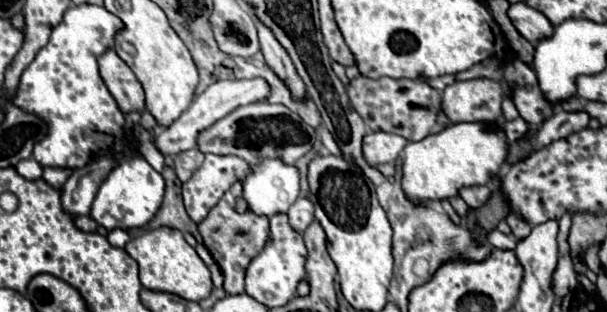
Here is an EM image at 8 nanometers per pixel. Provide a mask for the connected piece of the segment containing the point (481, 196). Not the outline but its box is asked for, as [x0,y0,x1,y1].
[458,186,490,208]

